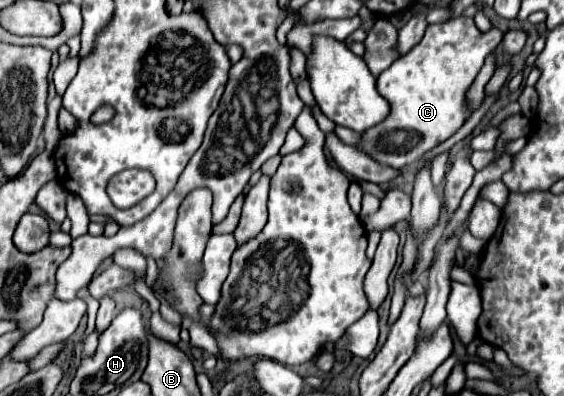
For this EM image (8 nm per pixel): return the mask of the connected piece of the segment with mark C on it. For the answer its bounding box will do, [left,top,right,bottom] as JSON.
[357,17,503,169]

